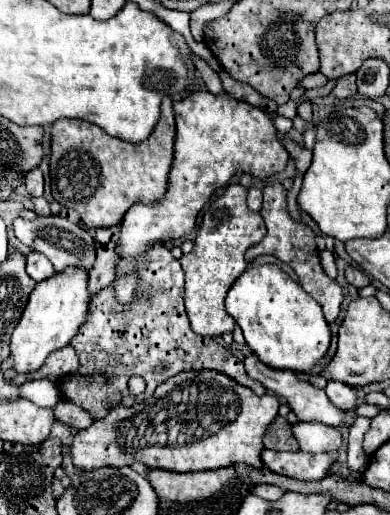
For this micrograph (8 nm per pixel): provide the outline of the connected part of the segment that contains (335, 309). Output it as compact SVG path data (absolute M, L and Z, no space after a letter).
M266 185L262 191L263 203L262 209L260 209L260 215L266 221L268 233L266 233L266 237L260 243L256 243L254 247L250 247L246 251L246 261L252 263L260 255L274 255L280 261L284 261L286 265L290 265L296 271L296 275L300 277L300 283L302 283L304 291L308 291L320 303L320 307L324 309L326 321L328 323L334 323L338 319L344 293L342 293L340 285L334 279L330 279L324 273L324 269L322 269L322 263L320 263L320 257L318 257L318 247L316 247L316 235L314 235L314 231L306 223L300 223L300 221L294 221L292 219L290 211L288 211L288 201L286 201L288 191L282 185Z

